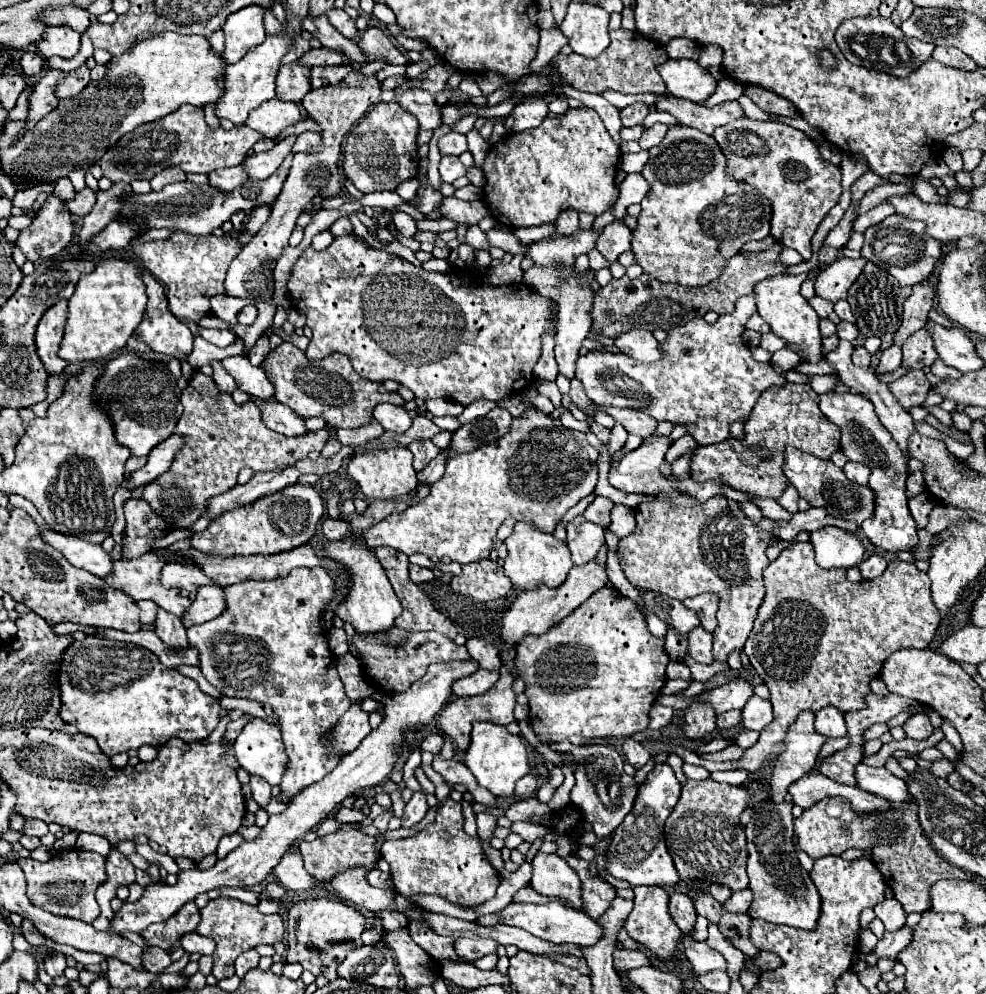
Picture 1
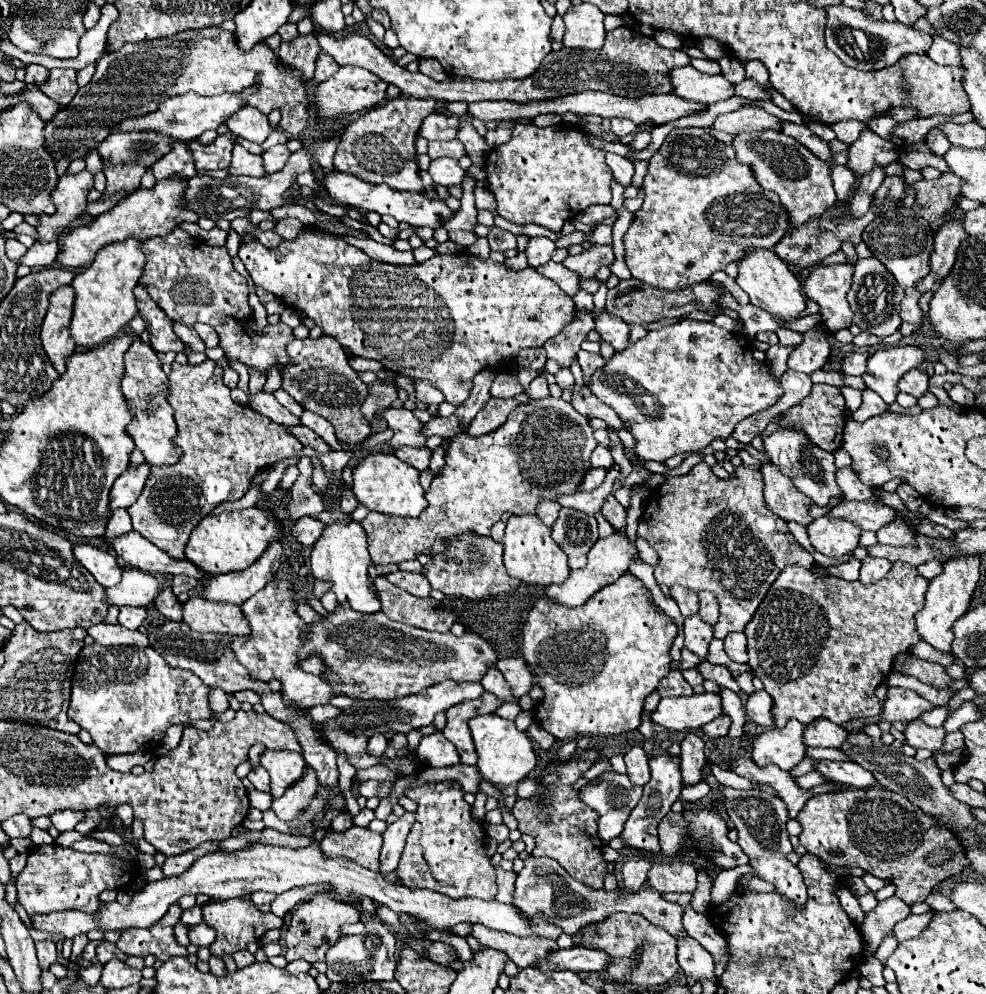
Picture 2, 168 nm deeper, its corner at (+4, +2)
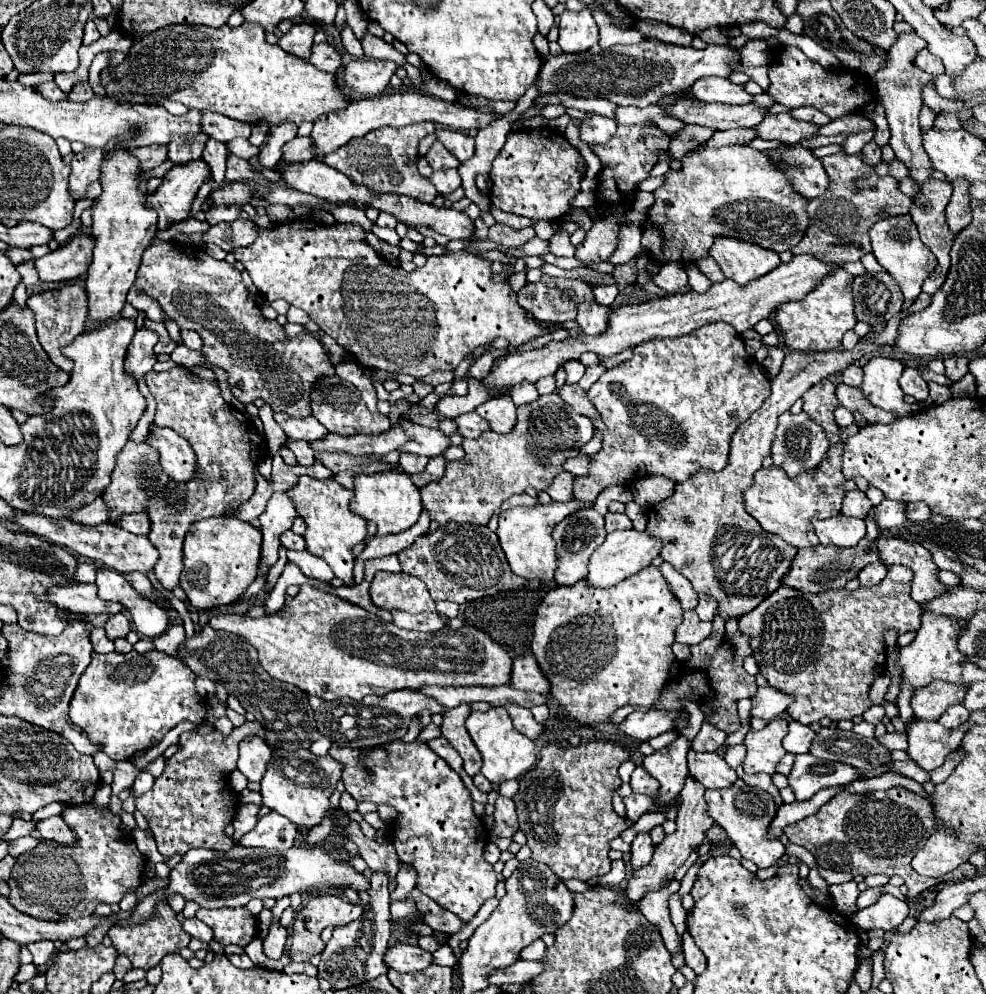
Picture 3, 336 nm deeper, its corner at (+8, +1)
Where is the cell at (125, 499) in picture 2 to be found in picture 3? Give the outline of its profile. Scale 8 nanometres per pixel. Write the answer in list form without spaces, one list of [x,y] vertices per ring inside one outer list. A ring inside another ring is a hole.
[[[97,497],[93,503],[83,505],[79,511],[73,511],[69,515],[69,519],[79,525],[99,525],[99,523],[105,523],[107,517],[109,517],[109,511],[101,497]]]

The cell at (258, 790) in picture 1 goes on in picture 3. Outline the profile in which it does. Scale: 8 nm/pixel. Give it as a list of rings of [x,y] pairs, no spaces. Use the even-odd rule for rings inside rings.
[[[245,737],[239,743],[237,769],[247,777],[247,781],[261,781],[269,759],[271,747],[261,737]]]

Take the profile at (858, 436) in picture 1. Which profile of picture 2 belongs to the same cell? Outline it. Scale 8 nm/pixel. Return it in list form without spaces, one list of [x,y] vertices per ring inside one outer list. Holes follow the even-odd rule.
[[[899,516],[899,520],[893,520],[877,532],[877,542],[887,546],[913,546],[915,538],[911,526]]]

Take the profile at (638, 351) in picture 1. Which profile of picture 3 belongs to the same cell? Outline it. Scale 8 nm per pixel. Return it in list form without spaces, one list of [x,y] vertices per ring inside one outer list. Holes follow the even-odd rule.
[[[583,303],[577,309],[577,325],[581,327],[583,333],[587,335],[599,335],[607,329],[611,307],[603,307],[599,303]]]

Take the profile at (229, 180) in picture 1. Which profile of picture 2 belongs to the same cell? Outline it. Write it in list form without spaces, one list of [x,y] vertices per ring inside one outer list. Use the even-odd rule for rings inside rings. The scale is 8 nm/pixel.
[[[235,144],[233,148],[233,160],[229,166],[229,174],[231,176],[263,176],[265,170],[261,166],[261,156],[255,156],[251,152],[247,152],[241,144]]]

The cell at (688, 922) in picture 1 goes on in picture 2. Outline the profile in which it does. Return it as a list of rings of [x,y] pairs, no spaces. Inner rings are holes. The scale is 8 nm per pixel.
[[[661,894],[665,900],[671,900],[685,908],[683,914],[683,928],[685,932],[695,938],[713,958],[715,958],[715,972],[717,976],[725,972],[727,964],[731,962],[731,954],[727,952],[727,940],[717,930],[717,926],[711,922],[707,914],[699,914],[691,908],[691,896],[689,894]]]

